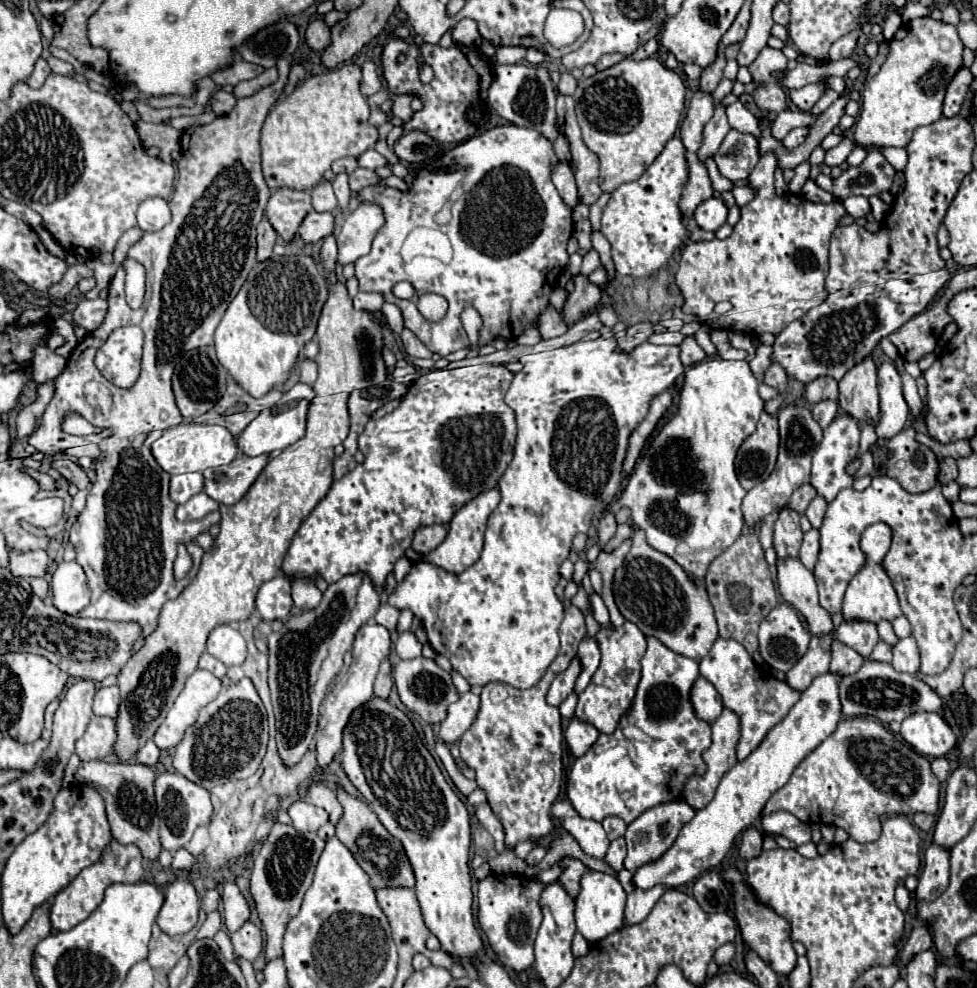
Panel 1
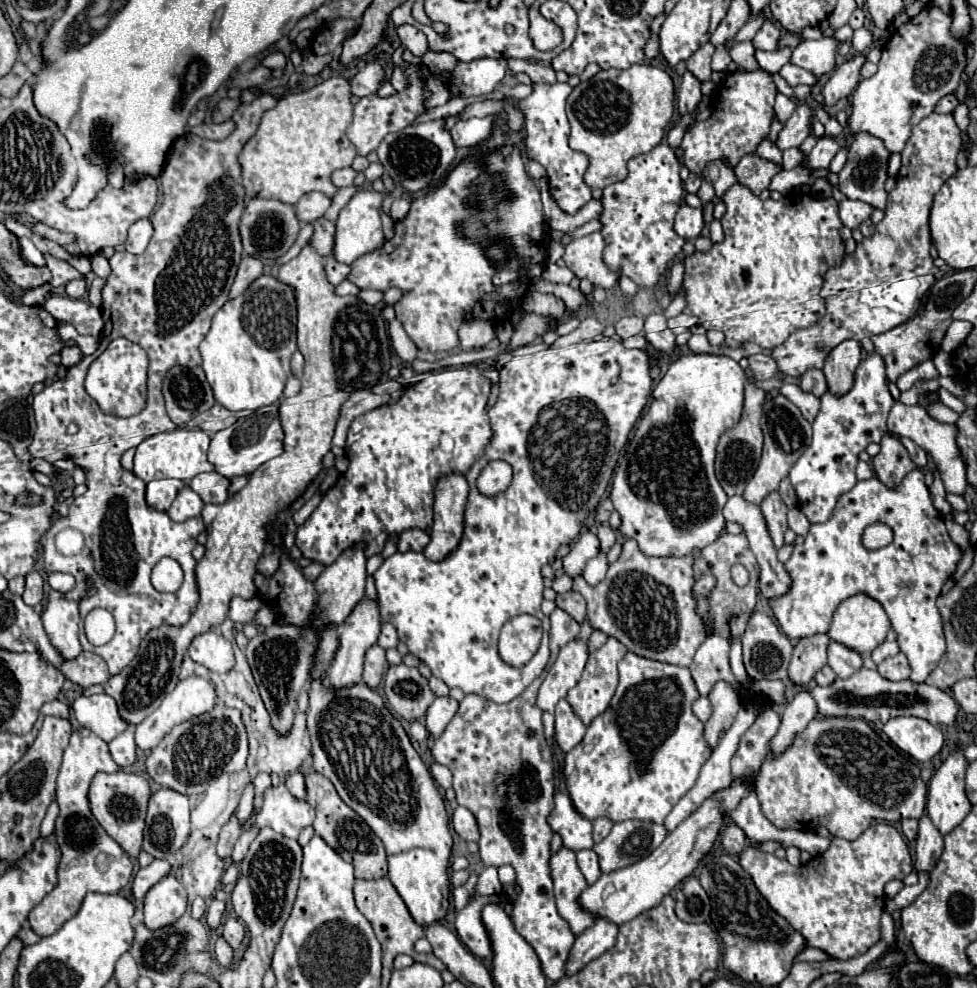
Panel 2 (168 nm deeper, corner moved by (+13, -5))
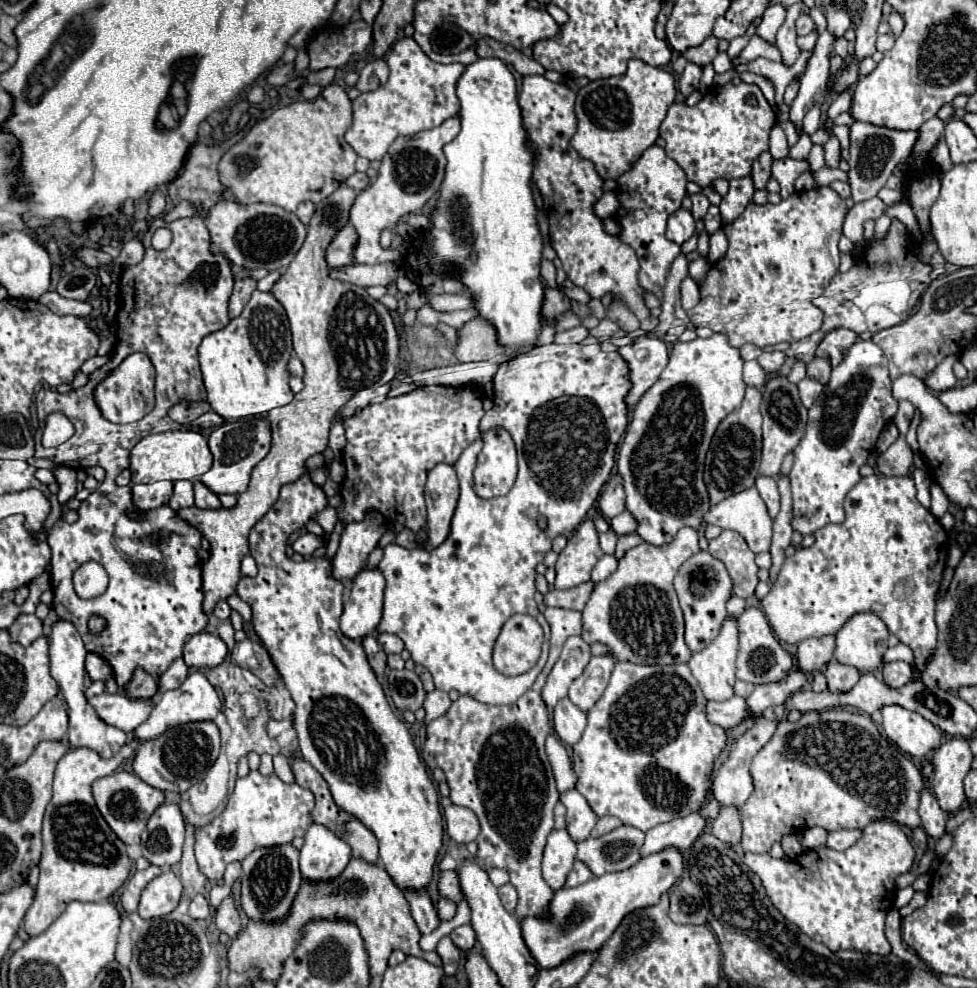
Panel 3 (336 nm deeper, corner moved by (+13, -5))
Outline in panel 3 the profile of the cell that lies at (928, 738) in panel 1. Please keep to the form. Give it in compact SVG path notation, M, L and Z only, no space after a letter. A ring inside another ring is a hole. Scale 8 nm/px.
M898 704L882 706L884 734L904 752L916 758L926 756L942 744L942 732L918 712Z

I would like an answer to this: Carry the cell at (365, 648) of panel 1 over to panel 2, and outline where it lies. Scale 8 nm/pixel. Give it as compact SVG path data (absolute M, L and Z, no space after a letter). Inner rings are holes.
M362 600L352 614L346 618L346 622L340 628L340 636L338 636L338 650L334 654L330 672L326 676L326 686L332 690L340 690L340 688L350 688L362 682L362 666L364 666L364 654L370 646L376 644L380 634L380 614L378 614L378 606L376 602L370 600Z

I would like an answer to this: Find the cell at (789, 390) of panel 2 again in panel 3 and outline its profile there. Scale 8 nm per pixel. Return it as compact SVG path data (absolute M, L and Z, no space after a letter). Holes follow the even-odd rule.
M804 378L800 384L798 384L798 388L800 388L800 398L802 398L802 404L806 406L806 408L810 408L816 400L818 400L818 396L822 394L822 384L818 382L818 380L814 380L814 378Z

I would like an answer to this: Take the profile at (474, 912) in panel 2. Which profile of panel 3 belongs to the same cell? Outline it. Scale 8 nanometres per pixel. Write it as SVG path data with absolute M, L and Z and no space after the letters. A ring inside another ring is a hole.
M464 924L464 926L458 926L456 930L452 930L450 938L460 950L470 950L476 944L476 936L474 936L474 930L470 924Z

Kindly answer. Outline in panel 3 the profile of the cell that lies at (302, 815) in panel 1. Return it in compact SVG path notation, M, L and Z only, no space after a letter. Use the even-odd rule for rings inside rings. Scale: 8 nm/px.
M250 770L248 776L236 778L236 786L232 794L228 796L226 808L206 826L196 828L196 840L194 840L194 856L198 862L200 872L210 880L222 880L224 868L230 862L242 862L250 852L256 848L270 848L270 846L282 846L292 842L296 836L304 836L310 822L312 822L312 808L314 808L314 794L308 788L302 788L298 784L286 784L276 774L262 776L256 770Z

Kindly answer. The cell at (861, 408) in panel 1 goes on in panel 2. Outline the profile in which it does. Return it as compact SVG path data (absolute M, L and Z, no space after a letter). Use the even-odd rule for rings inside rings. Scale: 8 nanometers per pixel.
M846 340L830 352L830 358L826 358L824 376L832 396L840 398L852 390L860 362L862 362L862 348L860 342L856 340Z

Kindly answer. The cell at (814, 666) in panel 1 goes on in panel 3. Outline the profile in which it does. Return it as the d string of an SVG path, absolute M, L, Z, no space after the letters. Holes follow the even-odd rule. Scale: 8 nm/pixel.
M822 636L822 638L808 638L798 644L798 666L800 670L806 670L806 674L820 670L826 666L834 654L836 636Z

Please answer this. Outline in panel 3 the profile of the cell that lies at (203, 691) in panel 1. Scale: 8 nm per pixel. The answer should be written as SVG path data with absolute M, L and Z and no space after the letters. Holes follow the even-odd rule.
M192 670L188 674L188 678L176 690L168 690L166 694L160 696L160 700L154 706L154 710L150 712L150 716L134 730L134 734L140 740L146 740L146 738L152 740L172 726L180 726L186 722L198 722L198 720L214 720L218 716L220 708L222 708L222 702L218 698L214 686L208 682L208 678L200 670Z

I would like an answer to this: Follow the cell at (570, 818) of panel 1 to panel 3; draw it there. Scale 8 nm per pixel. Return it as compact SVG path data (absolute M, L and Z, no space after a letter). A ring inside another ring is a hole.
M568 790L566 794L560 796L560 802L566 806L568 814L566 814L566 828L568 834L580 842L586 840L592 832L592 828L598 822L598 816L594 814L594 810L590 808L590 804L586 802L586 798L578 792L578 790Z

